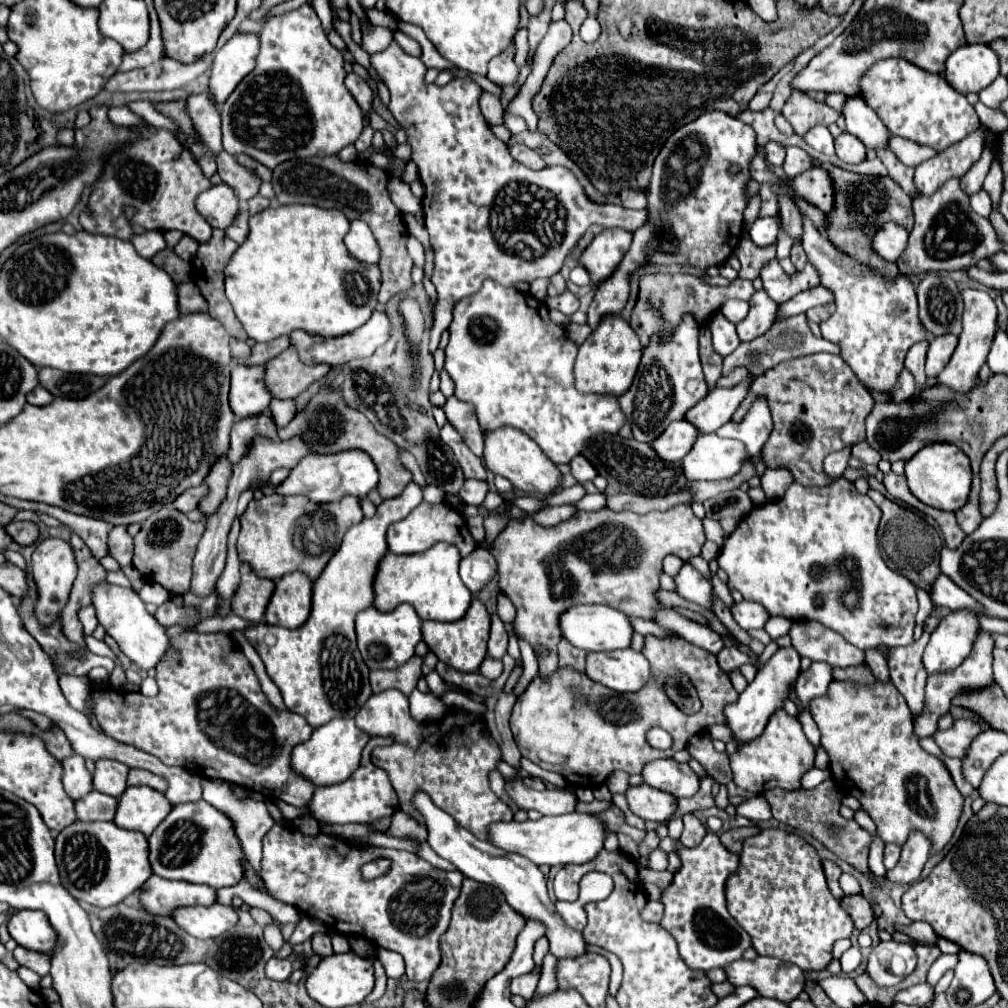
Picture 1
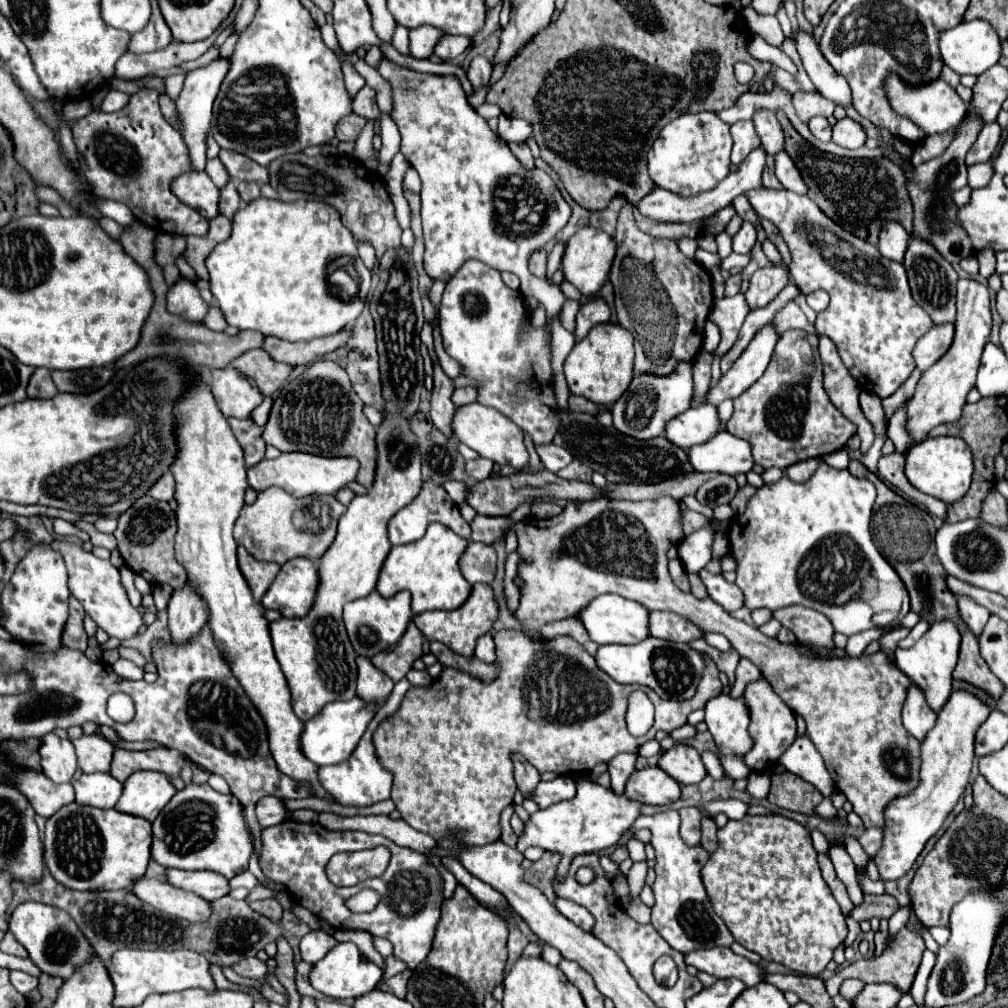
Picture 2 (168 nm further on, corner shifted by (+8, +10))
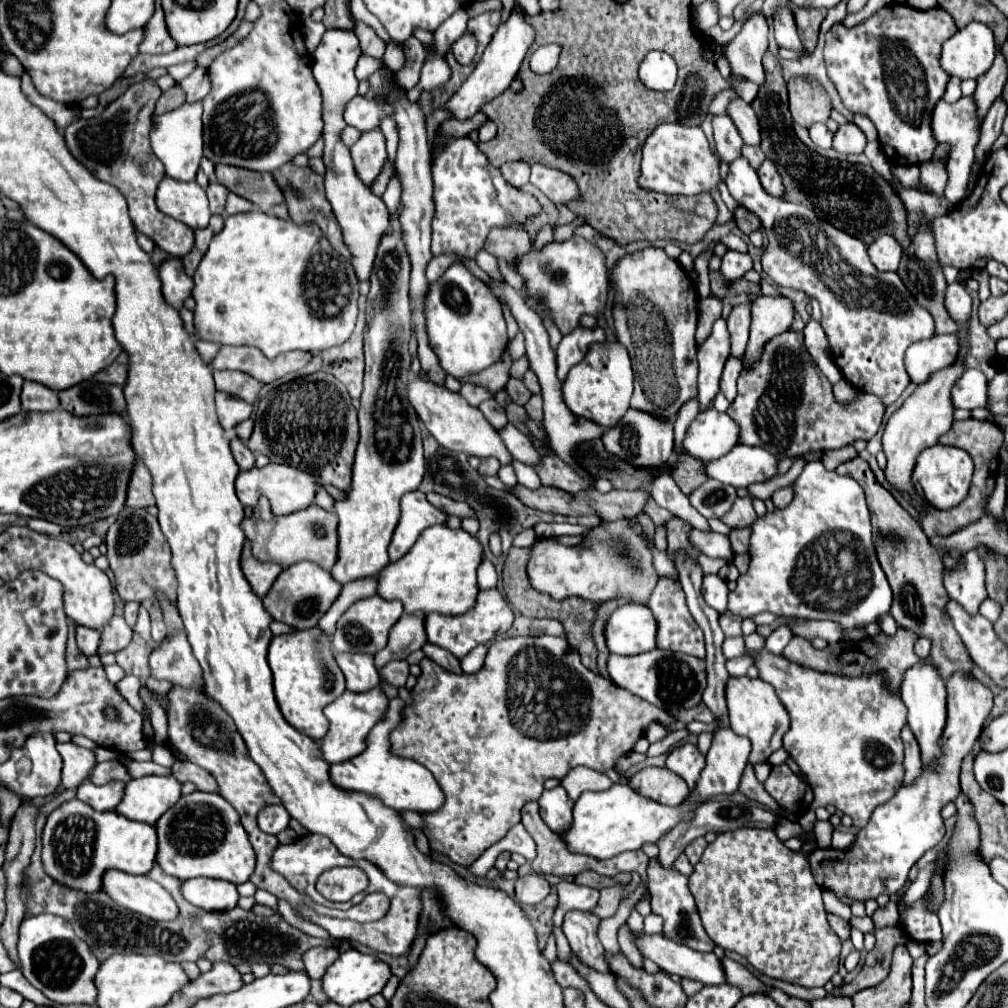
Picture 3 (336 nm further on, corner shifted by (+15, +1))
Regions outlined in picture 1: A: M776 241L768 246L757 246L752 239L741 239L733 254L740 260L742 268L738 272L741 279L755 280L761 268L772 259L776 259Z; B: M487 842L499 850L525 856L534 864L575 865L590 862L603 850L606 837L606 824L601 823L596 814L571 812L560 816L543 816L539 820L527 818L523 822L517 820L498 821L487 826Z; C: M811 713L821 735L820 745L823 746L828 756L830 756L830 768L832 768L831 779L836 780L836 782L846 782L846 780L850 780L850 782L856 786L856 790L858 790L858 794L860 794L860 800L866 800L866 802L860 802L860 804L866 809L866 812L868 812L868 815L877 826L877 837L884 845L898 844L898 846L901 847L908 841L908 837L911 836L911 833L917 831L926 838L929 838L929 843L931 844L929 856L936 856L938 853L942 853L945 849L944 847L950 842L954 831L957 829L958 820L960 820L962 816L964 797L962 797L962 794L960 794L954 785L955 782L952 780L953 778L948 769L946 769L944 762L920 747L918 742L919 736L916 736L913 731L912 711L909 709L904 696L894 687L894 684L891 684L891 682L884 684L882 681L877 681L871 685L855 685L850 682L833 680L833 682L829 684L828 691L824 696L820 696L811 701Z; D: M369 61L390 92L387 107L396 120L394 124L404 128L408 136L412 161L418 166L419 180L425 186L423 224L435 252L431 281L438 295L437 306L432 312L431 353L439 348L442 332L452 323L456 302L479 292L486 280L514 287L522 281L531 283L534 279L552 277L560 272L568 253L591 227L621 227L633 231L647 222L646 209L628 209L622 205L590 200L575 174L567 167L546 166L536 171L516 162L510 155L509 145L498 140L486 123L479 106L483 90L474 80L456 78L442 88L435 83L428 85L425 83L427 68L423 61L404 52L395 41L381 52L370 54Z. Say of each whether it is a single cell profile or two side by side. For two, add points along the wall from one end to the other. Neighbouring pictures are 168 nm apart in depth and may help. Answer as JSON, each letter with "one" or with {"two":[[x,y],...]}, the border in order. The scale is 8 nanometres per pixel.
{"A":"one","B":"one","C":"one","D":"one"}

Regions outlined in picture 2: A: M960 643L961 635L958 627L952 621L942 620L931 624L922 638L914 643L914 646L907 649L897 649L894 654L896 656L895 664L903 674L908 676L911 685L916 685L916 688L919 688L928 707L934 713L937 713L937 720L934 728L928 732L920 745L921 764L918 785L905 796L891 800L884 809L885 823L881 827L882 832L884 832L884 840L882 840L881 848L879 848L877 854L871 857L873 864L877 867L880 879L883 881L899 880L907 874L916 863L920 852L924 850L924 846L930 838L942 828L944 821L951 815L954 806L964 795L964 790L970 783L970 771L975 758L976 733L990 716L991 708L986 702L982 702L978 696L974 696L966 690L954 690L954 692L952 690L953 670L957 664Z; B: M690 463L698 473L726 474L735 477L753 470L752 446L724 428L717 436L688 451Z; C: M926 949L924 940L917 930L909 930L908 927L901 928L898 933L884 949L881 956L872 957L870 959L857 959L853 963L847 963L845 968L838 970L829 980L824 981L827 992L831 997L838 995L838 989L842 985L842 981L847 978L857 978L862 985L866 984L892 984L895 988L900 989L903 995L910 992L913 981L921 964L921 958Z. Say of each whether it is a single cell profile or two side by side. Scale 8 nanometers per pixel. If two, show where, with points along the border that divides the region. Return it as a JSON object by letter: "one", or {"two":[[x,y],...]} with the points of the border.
{"A":{"two":[[952,691],[945,702],[937,713]]},"B":"one","C":"one"}

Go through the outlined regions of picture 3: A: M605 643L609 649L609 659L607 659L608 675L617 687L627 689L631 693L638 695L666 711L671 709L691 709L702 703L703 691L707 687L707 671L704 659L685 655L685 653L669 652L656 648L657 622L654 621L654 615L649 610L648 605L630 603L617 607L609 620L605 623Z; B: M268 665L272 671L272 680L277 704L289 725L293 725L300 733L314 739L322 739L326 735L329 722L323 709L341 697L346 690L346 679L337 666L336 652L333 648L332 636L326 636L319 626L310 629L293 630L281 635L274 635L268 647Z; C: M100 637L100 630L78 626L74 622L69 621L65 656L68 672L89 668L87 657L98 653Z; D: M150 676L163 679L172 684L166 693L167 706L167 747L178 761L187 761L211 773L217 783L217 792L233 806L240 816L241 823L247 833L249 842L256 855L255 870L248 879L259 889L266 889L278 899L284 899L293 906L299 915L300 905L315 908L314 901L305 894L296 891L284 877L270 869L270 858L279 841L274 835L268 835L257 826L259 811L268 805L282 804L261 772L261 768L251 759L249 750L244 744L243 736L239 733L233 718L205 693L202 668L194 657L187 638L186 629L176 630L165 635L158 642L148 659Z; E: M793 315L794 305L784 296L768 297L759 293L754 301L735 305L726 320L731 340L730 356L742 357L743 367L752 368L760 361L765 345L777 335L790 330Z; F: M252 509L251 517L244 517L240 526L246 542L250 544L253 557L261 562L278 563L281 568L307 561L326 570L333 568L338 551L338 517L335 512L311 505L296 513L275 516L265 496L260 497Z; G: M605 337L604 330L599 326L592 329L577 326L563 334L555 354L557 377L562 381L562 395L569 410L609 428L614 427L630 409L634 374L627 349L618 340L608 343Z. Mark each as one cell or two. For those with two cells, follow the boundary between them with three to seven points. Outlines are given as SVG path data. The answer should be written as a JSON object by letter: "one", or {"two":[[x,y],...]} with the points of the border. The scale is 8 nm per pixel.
{"A":{"two":[[655,648],[632,655],[610,654]]},"B":"one","C":{"two":[[76,624],[76,645],[86,657]]},"D":{"two":[[172,684],[194,687],[203,692]]},"E":{"two":[[752,301],[749,336],[742,356]]},"F":"one","G":{"two":[[605,341],[591,342],[582,358],[566,373],[564,382]]}}

